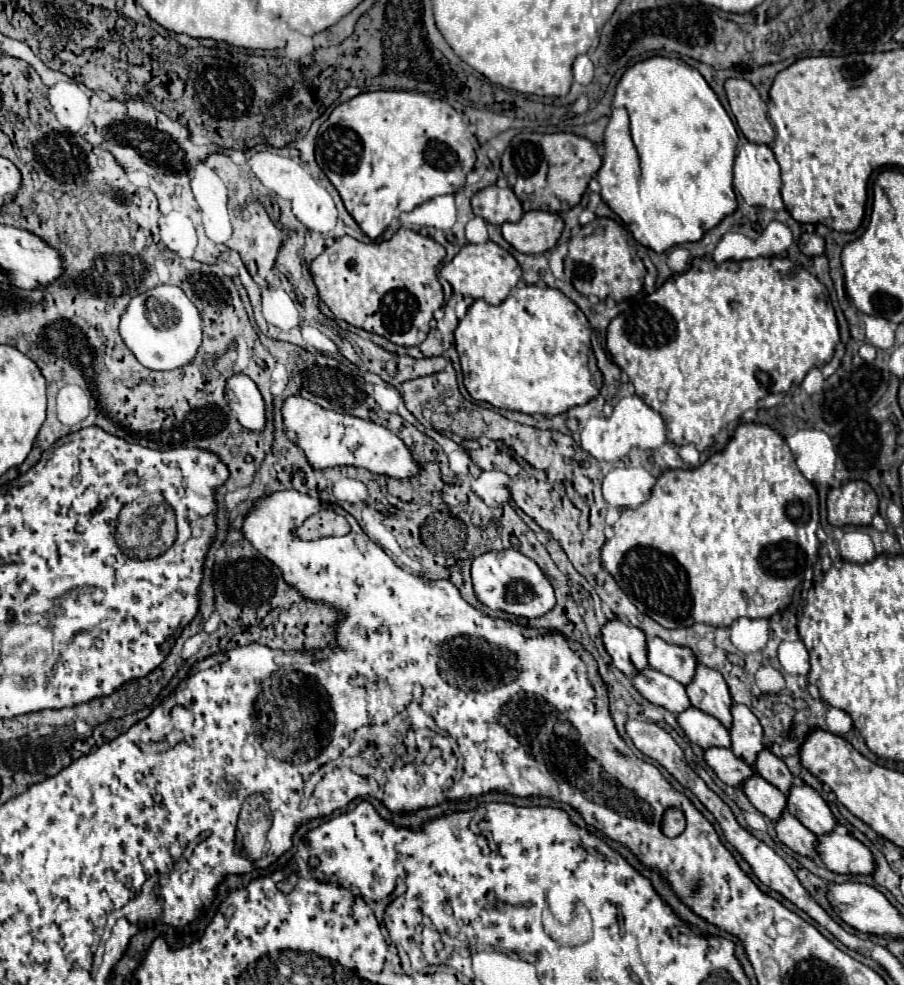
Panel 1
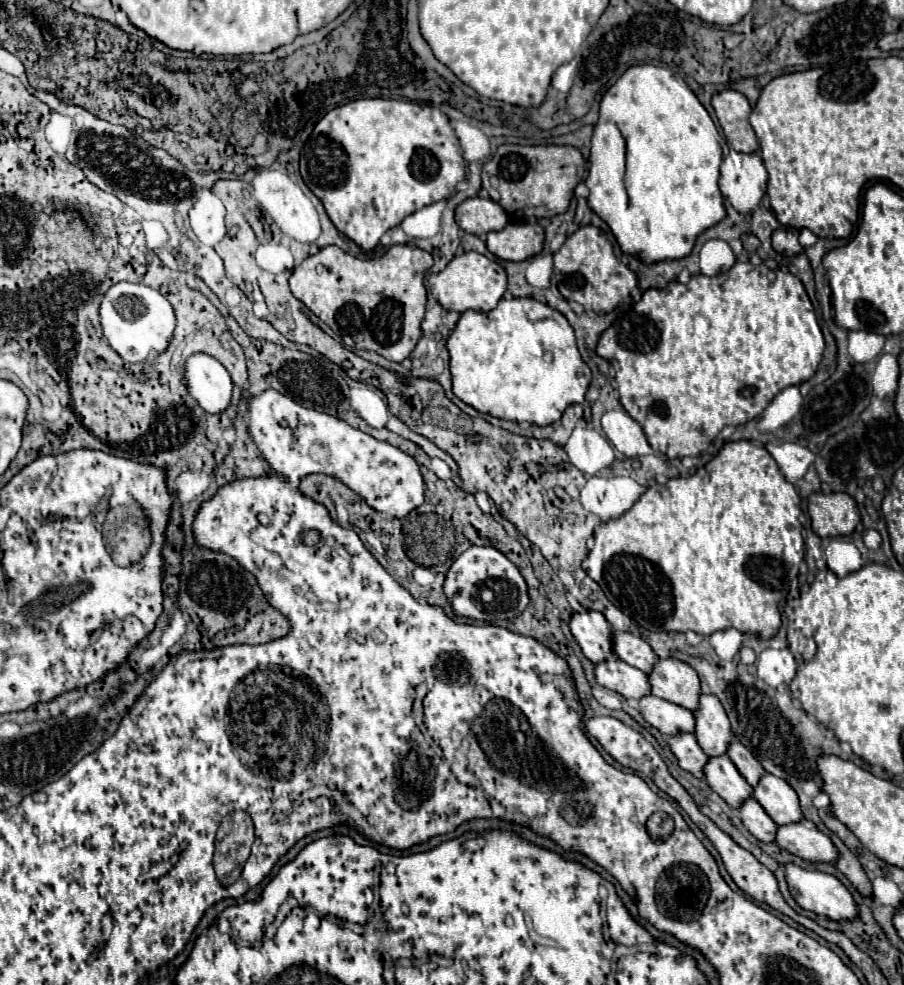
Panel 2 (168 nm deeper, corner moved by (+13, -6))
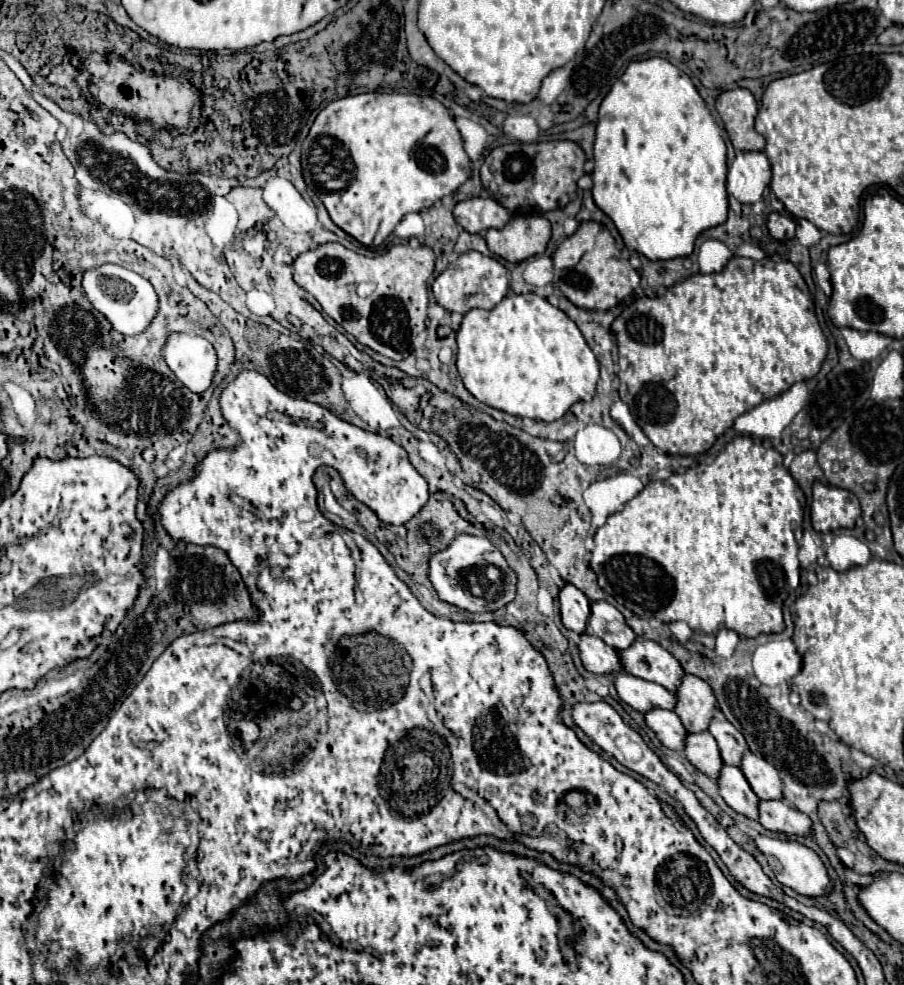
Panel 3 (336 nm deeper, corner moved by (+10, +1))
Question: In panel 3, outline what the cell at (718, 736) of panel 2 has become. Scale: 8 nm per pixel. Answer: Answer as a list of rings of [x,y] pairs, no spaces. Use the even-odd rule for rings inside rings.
[[[683,674],[683,682],[675,688],[675,714],[679,716],[681,724],[687,732],[701,732],[707,730],[713,710],[717,706],[711,686],[695,678],[693,674]]]

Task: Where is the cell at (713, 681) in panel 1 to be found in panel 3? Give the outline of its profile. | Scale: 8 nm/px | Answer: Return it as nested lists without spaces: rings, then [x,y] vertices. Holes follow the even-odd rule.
[[[641,636],[627,650],[619,650],[619,660],[625,672],[657,682],[669,692],[675,692],[685,674],[681,664],[661,644]]]

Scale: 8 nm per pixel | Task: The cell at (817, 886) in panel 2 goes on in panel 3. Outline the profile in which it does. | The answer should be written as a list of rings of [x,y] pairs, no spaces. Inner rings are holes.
[[[757,834],[753,836],[753,844],[765,854],[767,862],[769,862],[769,868],[773,870],[775,878],[783,884],[783,886],[789,886],[793,888],[795,892],[803,894],[803,896],[823,896],[825,894],[825,886],[831,882],[829,876],[827,876],[827,868],[823,866],[821,858],[807,846],[795,842],[795,840],[779,840],[779,838],[769,838],[769,836],[763,836],[763,834]]]

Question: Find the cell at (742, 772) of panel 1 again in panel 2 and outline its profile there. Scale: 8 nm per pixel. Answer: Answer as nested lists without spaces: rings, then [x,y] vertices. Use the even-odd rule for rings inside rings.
[[[682,733],[670,737],[668,743],[678,759],[678,765],[694,777],[704,779],[704,761],[708,761],[708,755],[700,749],[700,745],[696,745],[696,737],[692,737],[692,733]]]

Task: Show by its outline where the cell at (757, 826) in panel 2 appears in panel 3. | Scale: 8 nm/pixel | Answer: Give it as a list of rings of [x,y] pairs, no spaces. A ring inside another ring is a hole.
[[[723,764],[719,770],[719,778],[717,778],[717,786],[719,786],[719,794],[721,798],[739,814],[757,820],[757,802],[759,798],[755,796],[755,792],[751,790],[749,782],[743,778],[743,772],[737,766],[727,766]]]

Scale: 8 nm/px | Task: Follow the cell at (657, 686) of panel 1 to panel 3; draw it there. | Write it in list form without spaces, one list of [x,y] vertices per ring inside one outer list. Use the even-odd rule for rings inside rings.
[[[587,632],[579,636],[579,658],[585,666],[587,672],[591,674],[611,674],[611,672],[621,672],[621,660],[615,648],[607,646],[601,638],[595,638]]]

